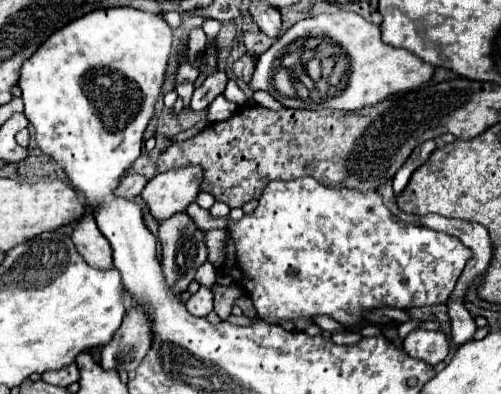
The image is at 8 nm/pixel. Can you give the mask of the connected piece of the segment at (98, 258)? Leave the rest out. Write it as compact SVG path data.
M88 217L74 227L72 239L78 247L78 253L86 259L88 265L94 269L112 269L112 247L98 231L94 217Z

